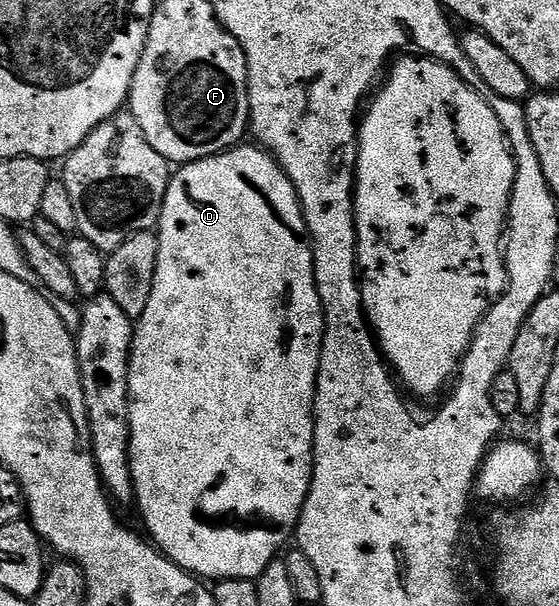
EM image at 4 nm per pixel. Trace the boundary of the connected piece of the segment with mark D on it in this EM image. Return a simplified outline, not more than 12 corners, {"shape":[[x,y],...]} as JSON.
{"shape":[[259,146],[171,173],[128,405],[151,543],[255,580],[324,307]]}

